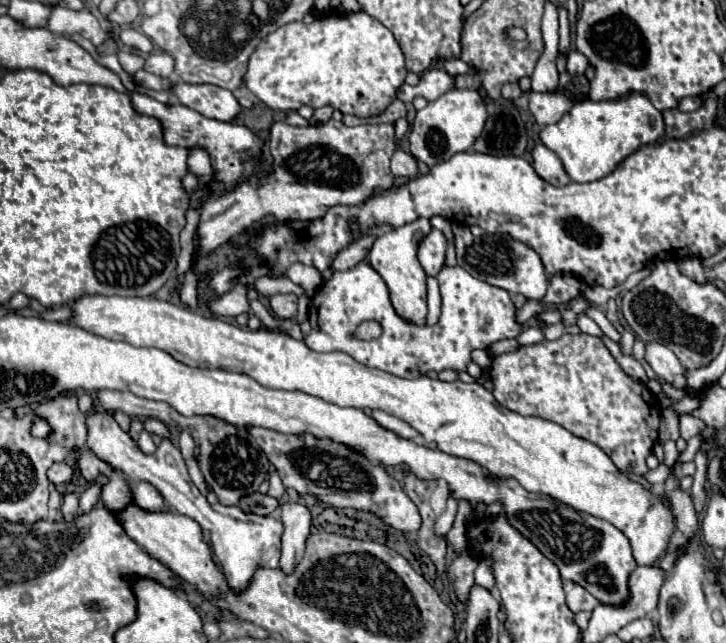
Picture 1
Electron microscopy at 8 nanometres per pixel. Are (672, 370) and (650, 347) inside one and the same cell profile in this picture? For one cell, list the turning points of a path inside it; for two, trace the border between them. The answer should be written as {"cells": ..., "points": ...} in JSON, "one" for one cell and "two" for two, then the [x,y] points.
{"cells":"one","points":[[672,364]]}

